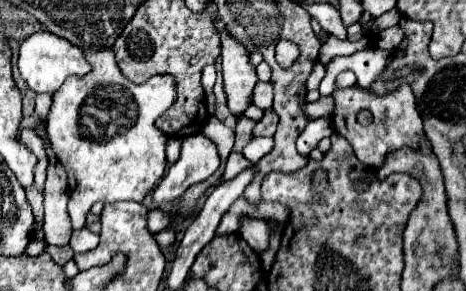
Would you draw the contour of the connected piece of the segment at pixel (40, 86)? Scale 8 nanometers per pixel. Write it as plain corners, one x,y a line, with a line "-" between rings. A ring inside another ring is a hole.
39,30
31,36
27,36
25,40
21,40
21,48
19,48
19,72
23,76
23,80
27,82
27,86
31,86
31,90
35,92
49,92
53,94
55,90
61,88
61,84
65,82
67,76
77,74
83,76
91,70
89,62
83,58
83,52
73,46
71,42
47,32
47,30

